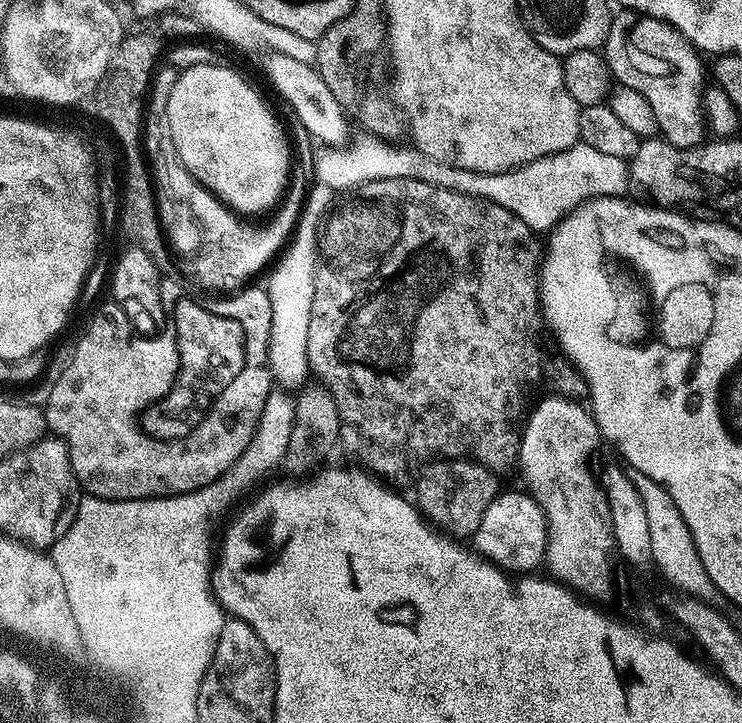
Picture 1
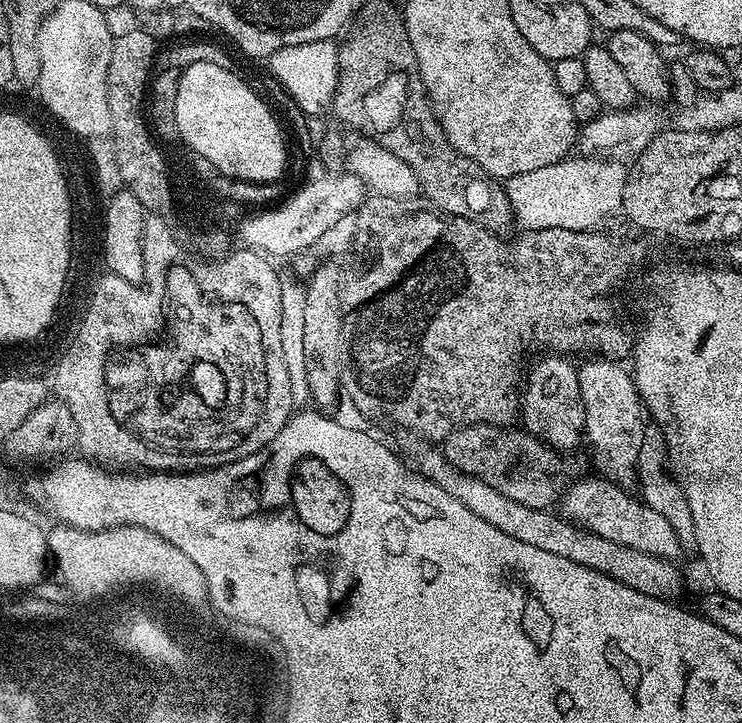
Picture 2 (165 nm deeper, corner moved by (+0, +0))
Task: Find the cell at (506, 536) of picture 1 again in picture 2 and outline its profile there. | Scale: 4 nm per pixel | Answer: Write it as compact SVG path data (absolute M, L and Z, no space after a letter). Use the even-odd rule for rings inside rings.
M591 474L585 480L569 483L562 497L563 515L569 521L583 527L585 532L593 532L610 542L618 542L622 546L630 546L634 550L642 550L651 556L660 556L663 560L675 561L676 555L682 551L680 540L670 527L670 522L662 518L662 514L650 510L643 499L629 494L625 489L609 483L599 475Z

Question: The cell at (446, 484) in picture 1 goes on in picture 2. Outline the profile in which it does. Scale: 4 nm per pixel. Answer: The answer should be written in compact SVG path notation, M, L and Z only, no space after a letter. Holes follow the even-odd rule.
M468 424L454 429L445 438L442 451L460 471L478 477L522 506L551 509L552 503L563 497L570 483L565 457L520 426Z

